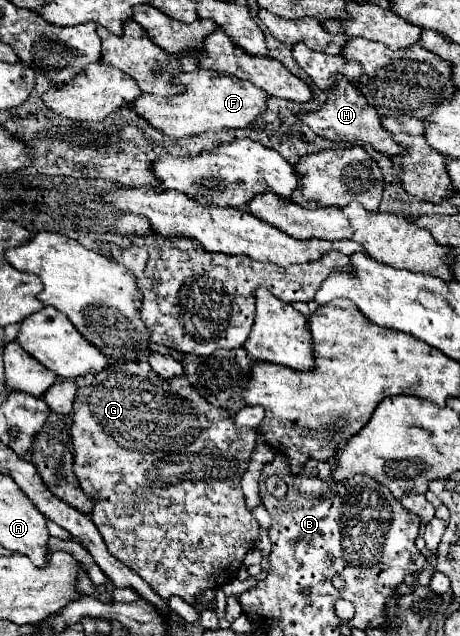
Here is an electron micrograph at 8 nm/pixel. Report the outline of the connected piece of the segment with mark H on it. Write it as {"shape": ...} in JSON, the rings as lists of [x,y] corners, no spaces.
{"shape":[[[338,75],[338,85],[334,89],[330,89],[328,103],[326,103],[324,109],[320,109],[316,113],[300,113],[298,117],[316,135],[320,135],[324,139],[330,139],[334,143],[340,143],[340,141],[346,141],[346,143],[366,143],[366,145],[372,145],[376,151],[382,151],[382,153],[388,153],[388,155],[404,155],[406,153],[406,149],[400,147],[392,139],[392,133],[388,133],[384,129],[382,115],[378,115],[378,111],[368,105],[364,95],[344,75]]]}

